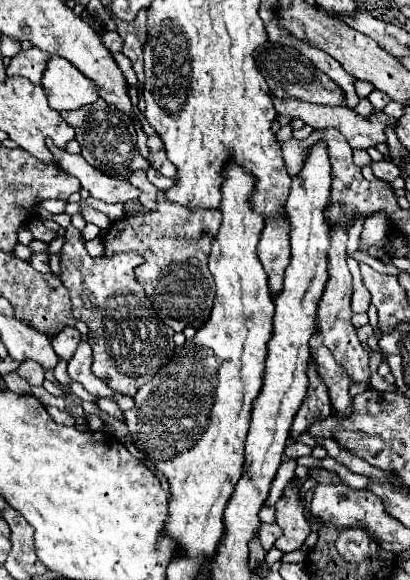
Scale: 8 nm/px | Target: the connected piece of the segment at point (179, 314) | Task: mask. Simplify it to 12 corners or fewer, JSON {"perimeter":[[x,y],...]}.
{"perimeter":[[218,210],[124,216],[102,256],[138,252],[134,274],[174,332],[200,328]]}

